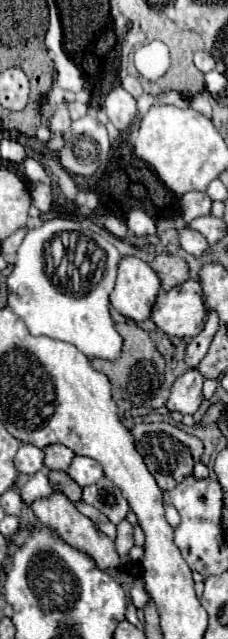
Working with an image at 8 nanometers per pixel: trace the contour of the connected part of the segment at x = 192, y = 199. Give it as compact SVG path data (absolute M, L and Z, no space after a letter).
M188 192L180 198L180 208L184 222L192 222L194 218L210 214L212 200L204 192Z

